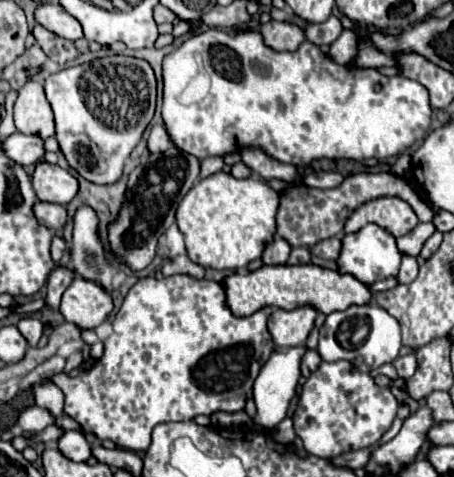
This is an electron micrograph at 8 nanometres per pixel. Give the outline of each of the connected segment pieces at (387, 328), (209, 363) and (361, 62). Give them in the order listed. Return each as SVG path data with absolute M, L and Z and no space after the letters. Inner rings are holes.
M352 305L343 313L334 311L326 317L324 325L320 327L320 339L318 339L318 353L324 361L352 361L356 357L362 359L362 371L372 371L384 363L392 363L400 353L400 325L392 315L382 315L382 321L346 321L356 317L368 316L369 305Z
M170 275L170 277L164 277L164 279L154 279L154 277L146 277L146 279L140 279L126 295L120 311L116 313L114 321L112 321L112 329L114 333L104 341L104 355L102 359L98 359L88 371L76 375L76 377L68 377L66 373L56 373L50 381L54 385L58 385L64 395L66 395L66 403L64 403L64 411L66 415L70 415L72 419L76 419L84 431L90 431L94 433L100 441L104 439L110 439L114 441L118 447L122 449L130 449L130 451L146 451L150 447L150 435L152 435L152 429L158 425L158 423L170 423L170 421L192 421L196 415L212 415L212 413L218 413L218 411L226 411L226 413L238 413L238 411L244 411L246 407L246 401L252 397L252 385L254 385L254 379L258 377L262 365L266 363L266 357L270 357L270 353L274 351L274 341L270 337L270 331L266 327L268 323L268 317L270 317L272 309L270 307L264 307L260 311L256 311L254 315L250 317L234 317L230 313L230 309L226 307L226 299L224 299L224 289L220 283L216 281L206 281L206 279L194 279L194 277L188 277L188 275Z
M358 31L358 33L360 33L360 37L362 37L360 51L358 51L358 57L356 57L356 65L358 65L358 67L382 67L382 65L388 65L388 67L397 66L397 61L391 54L376 51L376 49L366 41L368 31Z

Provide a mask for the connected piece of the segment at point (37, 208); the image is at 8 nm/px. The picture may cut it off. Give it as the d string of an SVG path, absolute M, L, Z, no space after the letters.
M36 201L34 203L34 217L38 219L40 225L60 231L66 223L66 209L62 205L56 203L44 203L44 201Z

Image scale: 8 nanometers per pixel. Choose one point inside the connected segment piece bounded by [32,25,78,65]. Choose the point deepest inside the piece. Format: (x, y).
(61, 51)

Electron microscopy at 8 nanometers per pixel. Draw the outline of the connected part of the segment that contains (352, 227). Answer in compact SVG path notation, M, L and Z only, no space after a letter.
M380 197L360 205L346 223L346 233L356 233L362 225L376 223L394 237L410 233L418 225L416 213L410 205L398 197Z

